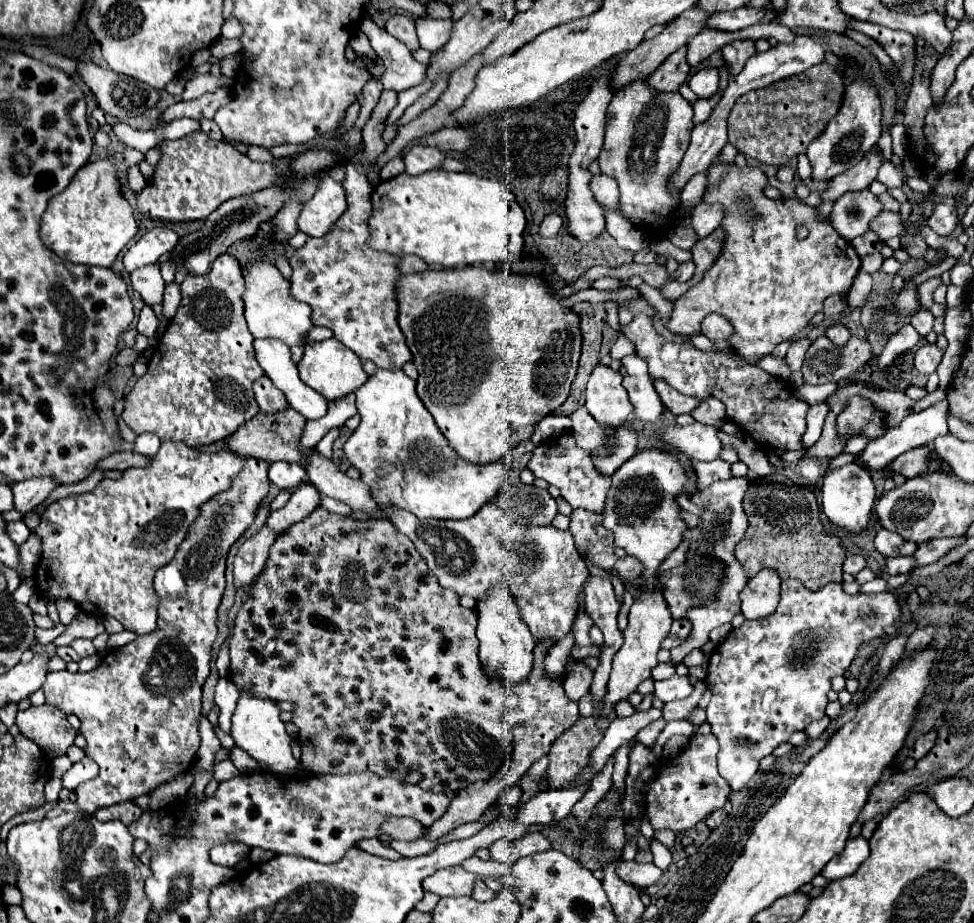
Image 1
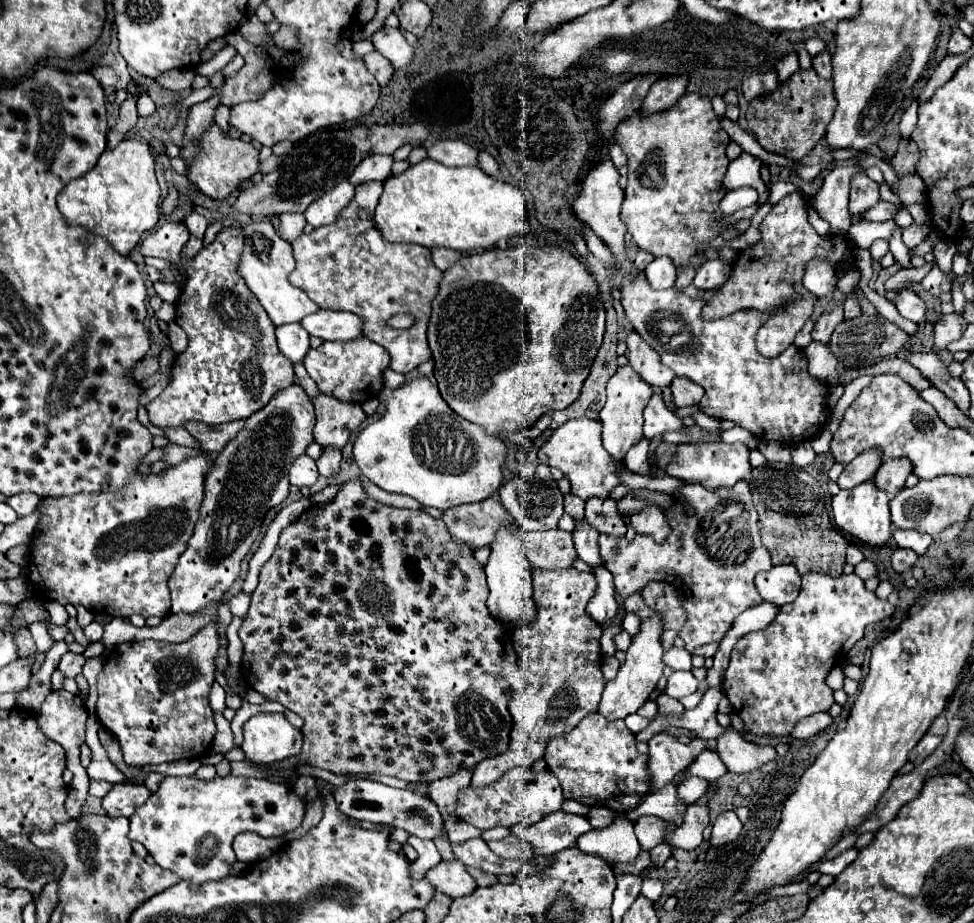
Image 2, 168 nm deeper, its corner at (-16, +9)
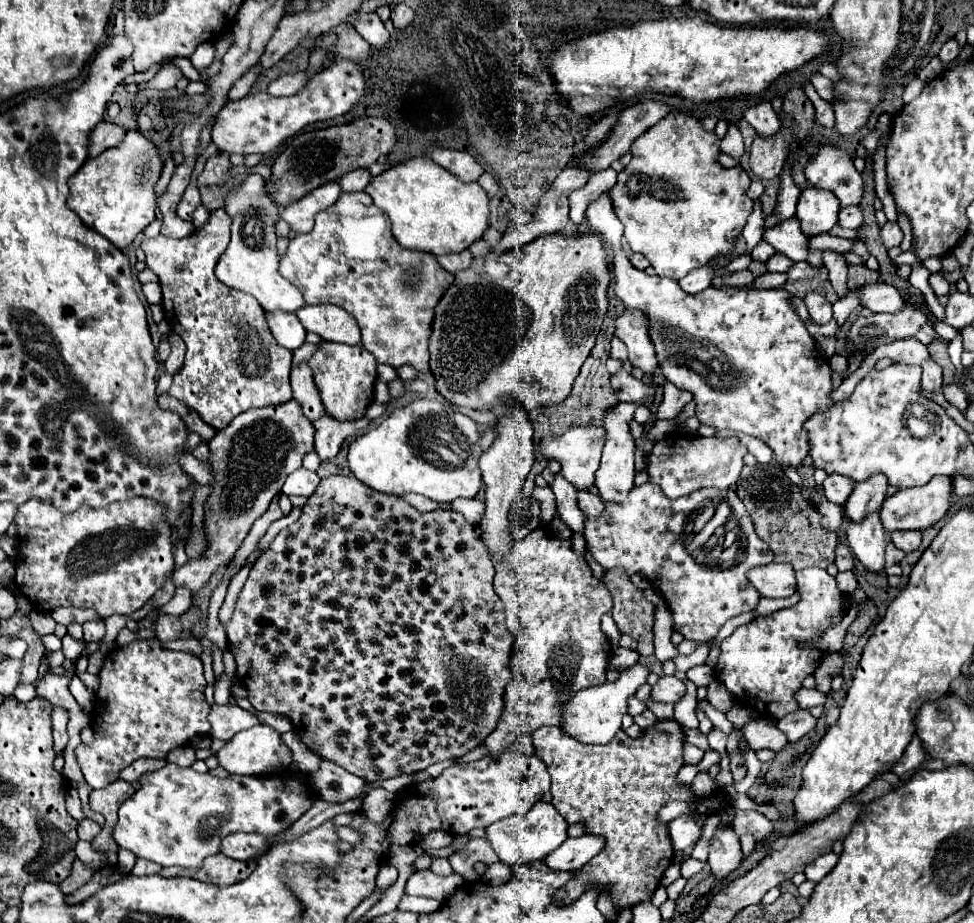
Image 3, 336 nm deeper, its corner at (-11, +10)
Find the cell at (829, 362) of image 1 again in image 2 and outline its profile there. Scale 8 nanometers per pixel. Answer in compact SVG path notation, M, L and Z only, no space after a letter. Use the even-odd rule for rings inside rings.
M862 314L860 318L840 322L828 342L828 348L832 356L836 356L838 360L838 372L844 372L844 370L858 370L858 368L872 366L876 364L878 358L894 356L906 344L906 340L908 340L908 334L896 328L892 322L884 320L882 316Z

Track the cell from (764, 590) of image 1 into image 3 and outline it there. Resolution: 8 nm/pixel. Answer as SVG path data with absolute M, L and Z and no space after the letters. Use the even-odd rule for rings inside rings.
M767 563L747 571L747 579L763 597L789 597L797 589L795 571L789 563Z

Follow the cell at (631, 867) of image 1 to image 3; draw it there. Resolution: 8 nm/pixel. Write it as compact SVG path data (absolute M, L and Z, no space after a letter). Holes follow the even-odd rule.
M583 835L577 839L565 839L563 845L559 845L551 855L547 855L545 863L547 867L555 871L575 871L581 869L591 857L595 857L603 849L605 841L597 835Z

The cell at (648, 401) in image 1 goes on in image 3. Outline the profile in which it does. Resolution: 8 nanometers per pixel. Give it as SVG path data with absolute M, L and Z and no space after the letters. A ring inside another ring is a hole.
M625 311L615 319L615 335L627 345L629 361L643 373L657 369L655 347L647 335L647 315L643 311Z

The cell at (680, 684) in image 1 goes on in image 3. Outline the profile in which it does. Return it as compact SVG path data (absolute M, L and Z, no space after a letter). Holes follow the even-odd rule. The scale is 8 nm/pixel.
M661 677L653 689L651 689L651 699L659 703L677 703L685 695L685 685L677 677Z

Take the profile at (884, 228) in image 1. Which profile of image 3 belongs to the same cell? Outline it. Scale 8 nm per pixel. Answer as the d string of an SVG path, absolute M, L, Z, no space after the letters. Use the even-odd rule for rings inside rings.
M857 205L851 207L841 207L839 211L839 225L845 229L859 229L859 225L863 223L863 213Z

